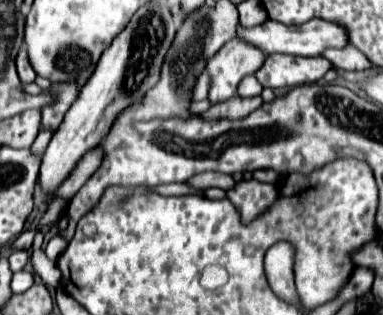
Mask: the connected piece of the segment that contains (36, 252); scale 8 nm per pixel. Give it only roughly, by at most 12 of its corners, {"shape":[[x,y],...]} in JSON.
{"shape":[[39,230],[33,241],[31,262],[35,274],[57,286],[61,272],[41,250],[44,235]]}

